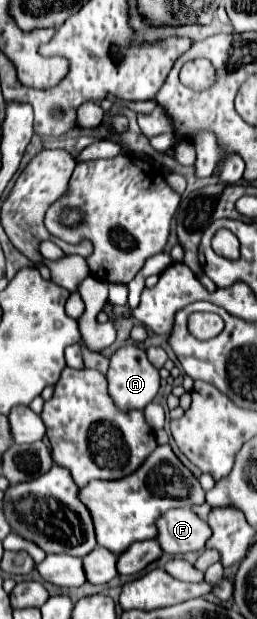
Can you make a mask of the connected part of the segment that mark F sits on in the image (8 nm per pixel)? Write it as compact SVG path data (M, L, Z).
M171 509L157 521L159 545L169 555L203 551L211 537L211 527L193 509Z

